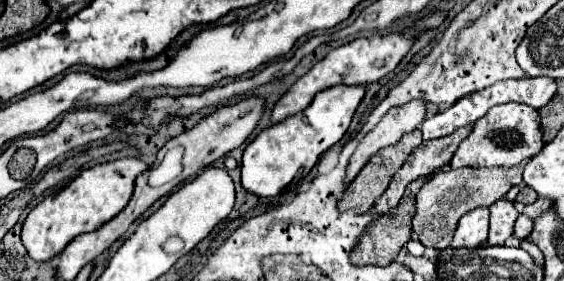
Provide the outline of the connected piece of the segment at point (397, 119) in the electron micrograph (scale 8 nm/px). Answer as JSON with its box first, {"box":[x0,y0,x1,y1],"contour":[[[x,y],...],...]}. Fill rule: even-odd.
{"box":[345,99,427,183],"contour":[[[415,99],[411,103],[387,111],[381,123],[361,139],[357,151],[349,161],[345,183],[351,183],[355,179],[355,175],[363,169],[363,165],[371,159],[371,155],[375,155],[379,149],[387,145],[395,145],[401,139],[401,135],[417,129],[425,121],[425,107],[427,103],[423,103],[423,99]]]}

